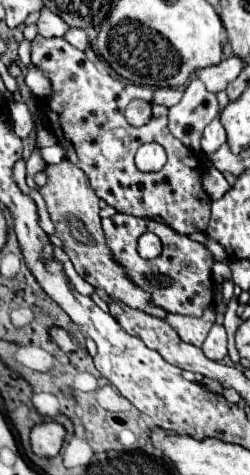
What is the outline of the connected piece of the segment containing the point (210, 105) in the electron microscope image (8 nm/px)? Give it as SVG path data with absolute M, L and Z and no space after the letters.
M191 80L181 102L169 108L169 130L193 152L201 150L205 126L219 116L217 96L211 94L201 80Z

